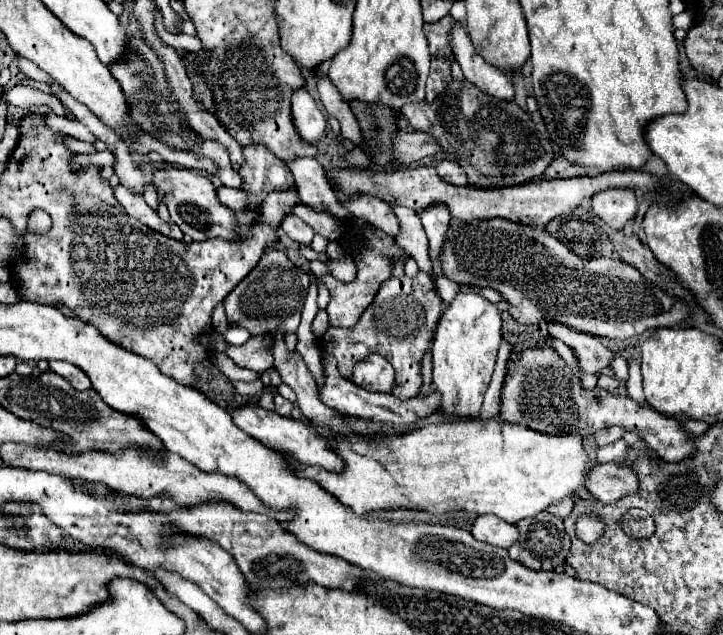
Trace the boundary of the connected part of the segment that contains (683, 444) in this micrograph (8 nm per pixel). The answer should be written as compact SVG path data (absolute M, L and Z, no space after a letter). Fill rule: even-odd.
M551 346L523 348L513 354L501 392L499 420L521 424L543 434L579 432L583 438L589 438L603 426L621 426L627 432L637 432L637 436L665 462L681 462L693 450L691 436L679 428L675 418L667 418L647 404L637 404L629 396L611 394L599 386L585 390L575 372Z

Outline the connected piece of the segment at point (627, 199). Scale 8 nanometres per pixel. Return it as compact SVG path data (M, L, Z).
M603 190L591 200L593 212L611 228L623 230L637 216L637 200L629 190Z

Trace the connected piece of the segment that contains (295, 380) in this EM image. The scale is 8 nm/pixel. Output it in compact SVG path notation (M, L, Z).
M277 332L275 334L275 364L273 368L279 372L281 380L291 386L297 394L297 404L301 408L301 412L305 414L305 418L313 424L319 424L323 428L333 428L333 430L343 430L343 432L351 432L349 424L337 416L331 408L323 406L323 402L317 396L317 384L305 364L305 360L301 358L301 354L295 350L291 352L285 346L285 332Z

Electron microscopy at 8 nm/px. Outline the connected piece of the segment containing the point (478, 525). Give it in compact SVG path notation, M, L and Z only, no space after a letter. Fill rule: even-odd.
M493 514L479 516L473 524L471 534L479 542L487 542L491 546L499 546L499 548L505 548L505 550L519 540L517 526L509 524L509 522L503 522L501 518L495 518Z

